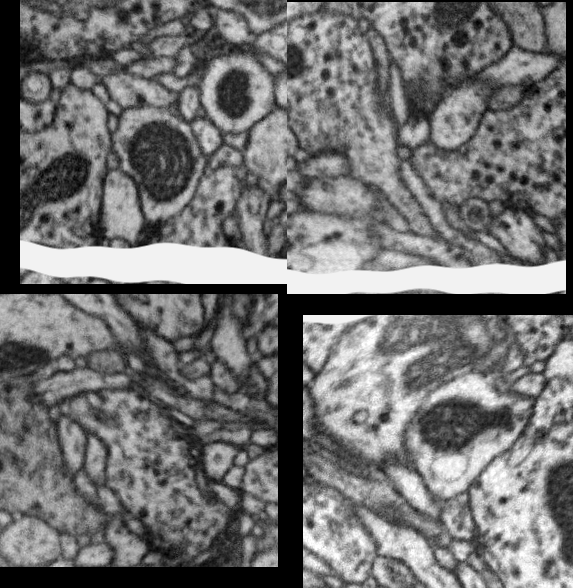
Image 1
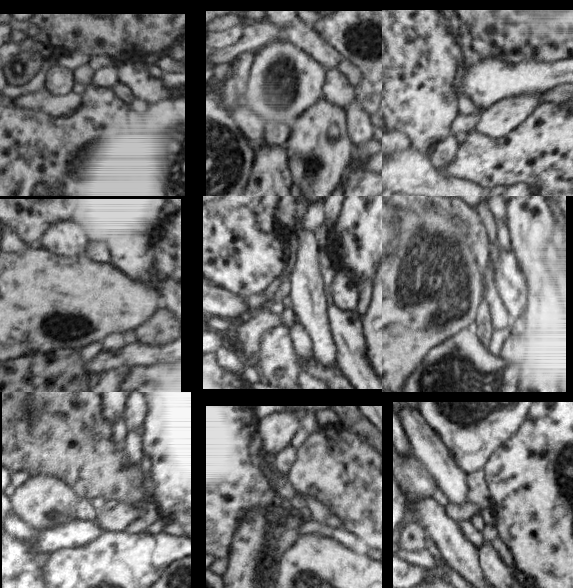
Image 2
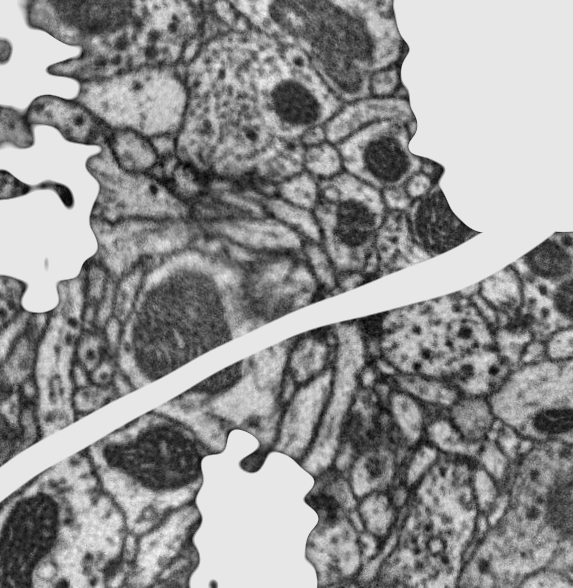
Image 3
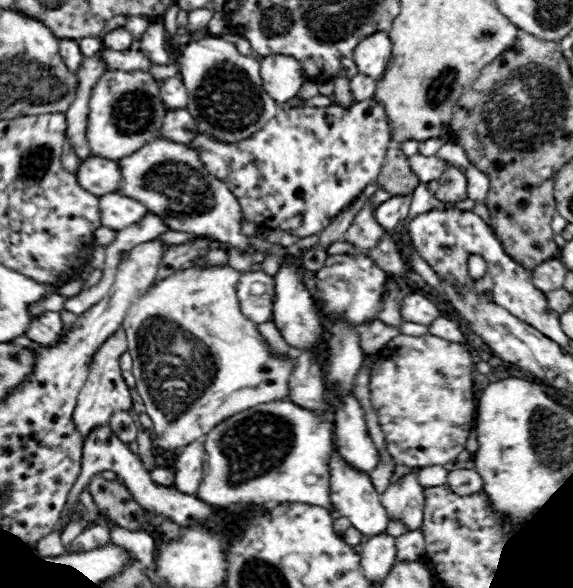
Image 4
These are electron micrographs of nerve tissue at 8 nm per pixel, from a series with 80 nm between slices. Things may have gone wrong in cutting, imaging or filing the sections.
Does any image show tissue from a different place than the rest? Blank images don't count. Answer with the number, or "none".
none

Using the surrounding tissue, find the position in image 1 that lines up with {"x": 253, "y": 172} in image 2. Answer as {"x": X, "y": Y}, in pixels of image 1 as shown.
{"x": 206, "y": 172}

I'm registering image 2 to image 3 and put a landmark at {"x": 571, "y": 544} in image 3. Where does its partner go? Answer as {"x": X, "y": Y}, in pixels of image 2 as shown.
{"x": 30, "y": 448}

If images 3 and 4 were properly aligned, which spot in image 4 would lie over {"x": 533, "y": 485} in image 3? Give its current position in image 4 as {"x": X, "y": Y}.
{"x": 483, "y": 141}

